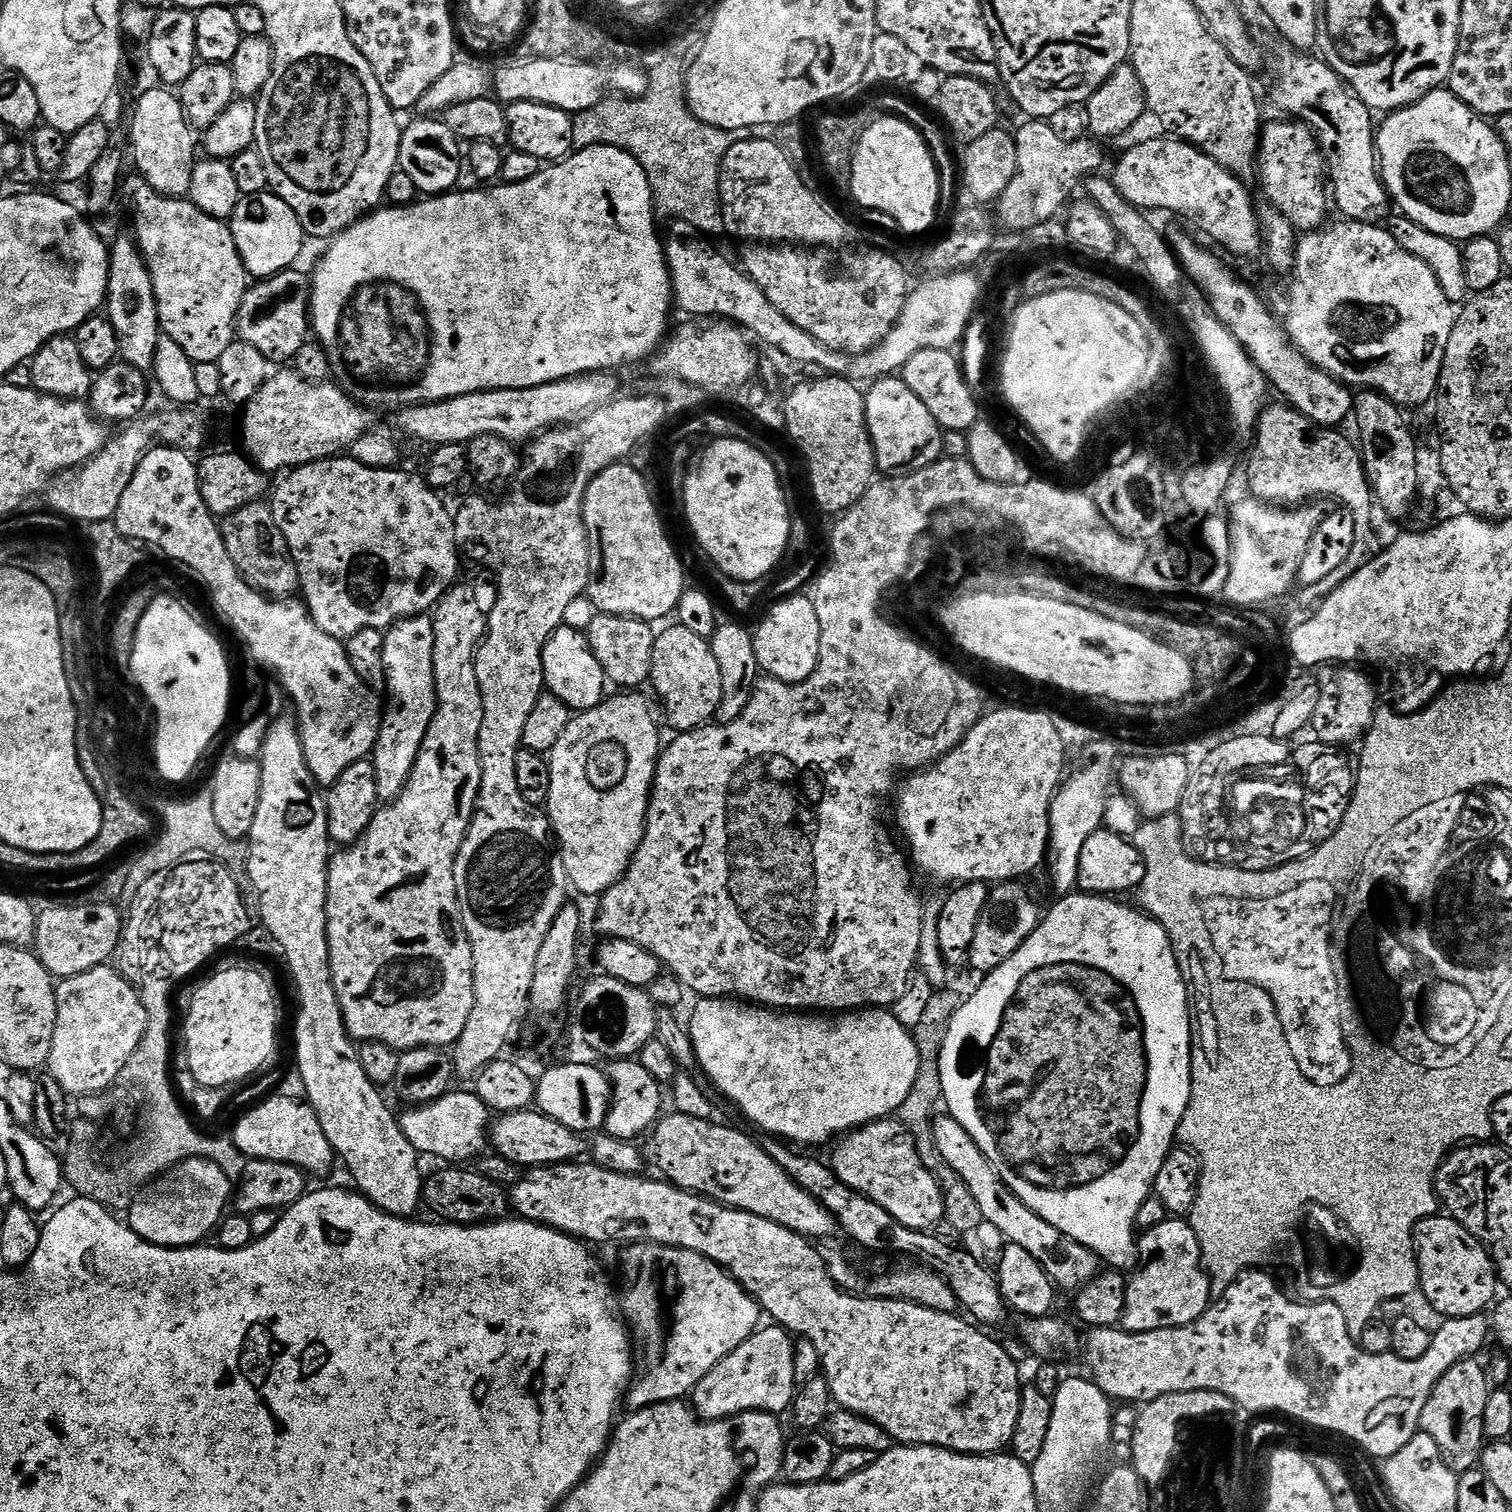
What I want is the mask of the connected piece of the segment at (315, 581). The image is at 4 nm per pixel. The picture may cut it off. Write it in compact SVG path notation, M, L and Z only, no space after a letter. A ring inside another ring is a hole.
M341 454L330 460L319 460L316 464L304 464L301 468L291 469L283 477L280 485L275 485L270 496L270 507L273 512L277 529L285 536L289 550L292 552L294 563L297 564L297 572L300 575L299 591L303 594L303 603L308 605L308 612L318 622L326 634L330 634L335 640L347 641L348 637L358 634L358 630L378 628L387 630L399 620L405 620L411 616L425 615L429 610L435 609L444 599L444 593L457 583L456 571L460 568L461 553L456 543L456 525L451 511L444 509L444 504L439 500L437 493L429 488L427 479L423 475L415 476L412 472L400 472L396 468L371 468L362 466L362 462Z

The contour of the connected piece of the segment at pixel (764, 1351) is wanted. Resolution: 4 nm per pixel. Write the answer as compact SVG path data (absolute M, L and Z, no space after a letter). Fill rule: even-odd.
M761 1326L738 1350L726 1354L696 1387L690 1403L701 1420L728 1420L743 1412L787 1413L793 1407L798 1385L794 1374L796 1340L783 1326Z

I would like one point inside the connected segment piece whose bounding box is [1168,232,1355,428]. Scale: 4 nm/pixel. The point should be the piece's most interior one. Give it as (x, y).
(1314, 393)

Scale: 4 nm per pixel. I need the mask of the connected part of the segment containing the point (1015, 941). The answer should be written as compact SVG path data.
M1000 882L988 893L988 901L968 952L968 964L976 967L980 974L987 974L1002 966L1002 962L1013 956L1040 924L1042 908L1036 905L1035 898L1022 885L1020 882Z

